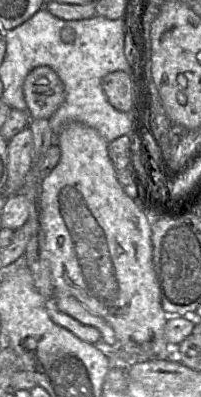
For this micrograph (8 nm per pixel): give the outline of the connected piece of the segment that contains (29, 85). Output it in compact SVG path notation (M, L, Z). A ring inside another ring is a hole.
M48 66L34 68L25 78L23 92L31 119L50 119L65 100L64 85Z

